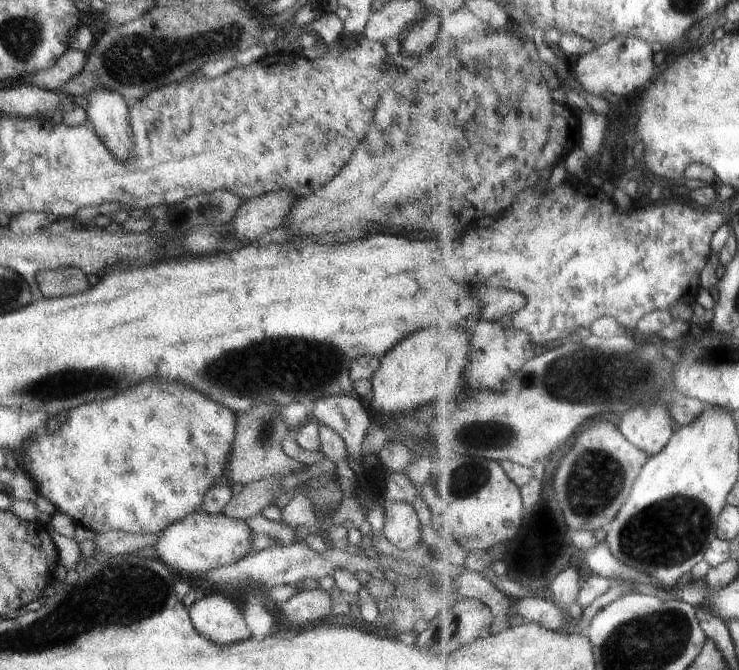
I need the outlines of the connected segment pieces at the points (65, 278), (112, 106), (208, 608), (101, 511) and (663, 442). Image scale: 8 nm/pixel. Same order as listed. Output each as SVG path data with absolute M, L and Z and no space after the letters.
M74 267L59 268L55 271L41 270L36 274L36 282L44 299L80 294L92 288L87 275Z
M96 86L85 98L88 102L86 116L94 134L102 139L102 144L108 150L114 150L120 158L130 158L126 154L132 152L132 128L129 109L122 95Z
M207 593L187 610L196 632L218 646L238 644L251 637L238 607L220 593Z
M148 380L136 386L126 388L126 392L118 392L108 400L96 400L96 402L88 402L82 404L74 410L66 412L68 418L60 417L58 424L58 432L52 435L46 430L36 430L34 438L31 438L24 446L24 456L20 462L21 468L26 470L26 474L32 478L32 482L36 484L36 490L40 496L44 496L46 500L50 500L57 510L62 514L68 514L76 524L85 526L88 530L96 532L96 534L108 532L108 530L122 530L130 534L157 534L169 523L180 520L181 517L187 514L201 510L203 504L204 494L218 482L223 480L227 464L229 463L229 456L234 442L234 434L236 434L236 418L232 410L228 410L226 406L210 400L208 396L176 382L176 380Z
M654 404L652 408L636 408L630 410L619 427L630 442L634 442L649 456L660 454L674 436L674 416L670 404Z

